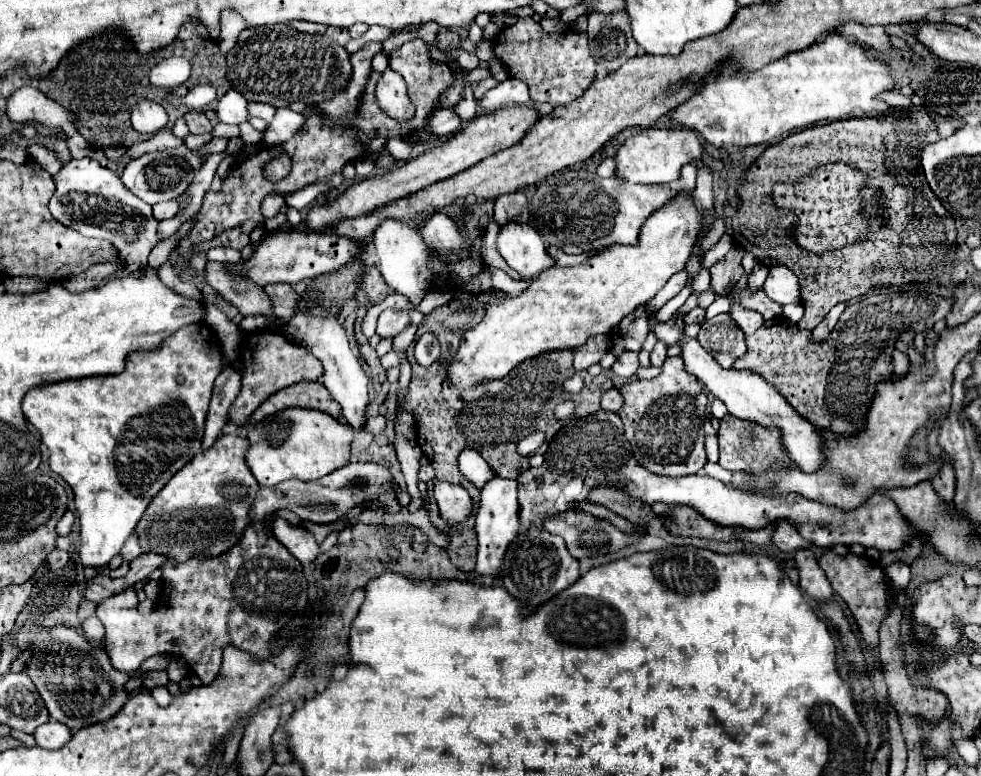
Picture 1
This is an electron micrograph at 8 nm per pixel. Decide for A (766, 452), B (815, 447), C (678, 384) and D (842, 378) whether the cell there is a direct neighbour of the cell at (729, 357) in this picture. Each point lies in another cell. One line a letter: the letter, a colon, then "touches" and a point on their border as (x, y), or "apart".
A: apart
B: touches (711, 355)
C: apart
D: touches (744, 354)

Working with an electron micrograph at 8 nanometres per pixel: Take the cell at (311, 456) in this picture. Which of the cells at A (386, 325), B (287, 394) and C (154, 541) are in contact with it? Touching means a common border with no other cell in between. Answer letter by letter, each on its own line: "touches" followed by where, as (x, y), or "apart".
A: apart
B: touches (302, 407)
C: touches (247, 463)

